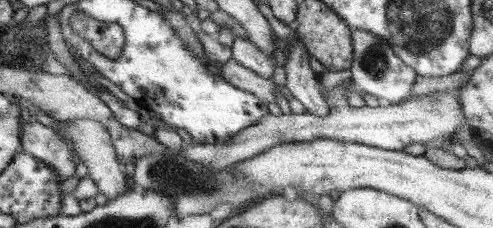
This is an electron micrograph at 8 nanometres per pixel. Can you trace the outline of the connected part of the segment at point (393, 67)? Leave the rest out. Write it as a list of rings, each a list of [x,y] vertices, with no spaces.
[[[359,29],[352,30],[352,43],[354,44],[354,57],[352,67],[349,67],[349,78],[354,87],[360,92],[376,97],[382,104],[396,105],[411,95],[415,79],[418,77],[415,70],[410,68],[395,55],[393,48],[378,39],[375,35]]]

